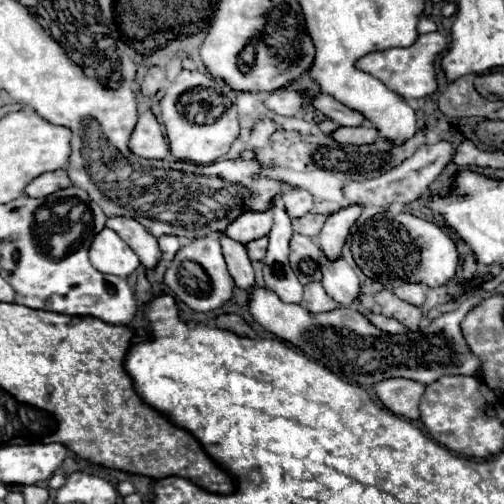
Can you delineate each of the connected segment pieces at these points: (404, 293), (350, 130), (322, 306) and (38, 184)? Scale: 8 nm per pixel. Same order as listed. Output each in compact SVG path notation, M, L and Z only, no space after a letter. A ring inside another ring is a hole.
M403 283L401 287L395 289L395 295L411 305L417 305L421 307L423 301L425 301L425 287L419 285L419 283Z
M365 123L361 127L339 127L331 137L343 145L367 145L379 137L379 131L371 123Z
M309 283L305 287L305 295L303 295L303 301L301 305L311 311L311 313L323 313L323 311L331 311L331 309L337 309L339 305L325 293L323 285L321 283Z
M57 169L57 171L49 171L49 173L43 173L39 175L37 179L33 179L27 189L25 189L25 195L29 197L47 197L59 189L65 189L71 185L71 179L67 175L65 169Z

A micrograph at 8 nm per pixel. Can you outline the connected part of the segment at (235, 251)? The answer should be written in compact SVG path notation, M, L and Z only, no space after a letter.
M221 235L221 247L223 247L223 255L225 255L225 261L227 261L227 267L229 267L229 273L231 277L235 279L235 285L239 289L253 289L255 287L255 277L253 277L253 267L251 267L251 261L247 257L247 251L241 243Z

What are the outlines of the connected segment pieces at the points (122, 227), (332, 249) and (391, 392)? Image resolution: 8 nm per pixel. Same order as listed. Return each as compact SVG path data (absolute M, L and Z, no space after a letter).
M111 217L107 219L107 227L119 233L123 241L137 253L141 265L145 269L155 269L161 257L161 251L157 247L157 239L145 231L143 225L139 225L135 219L127 217Z
M349 205L327 217L327 221L317 237L317 243L319 243L321 251L325 253L325 257L331 257L331 261L337 261L341 257L341 251L349 237L351 225L359 219L359 215L361 215L361 207Z
M387 379L375 385L377 397L381 403L395 415L407 419L419 419L419 401L425 393L425 387L417 381L407 379Z

